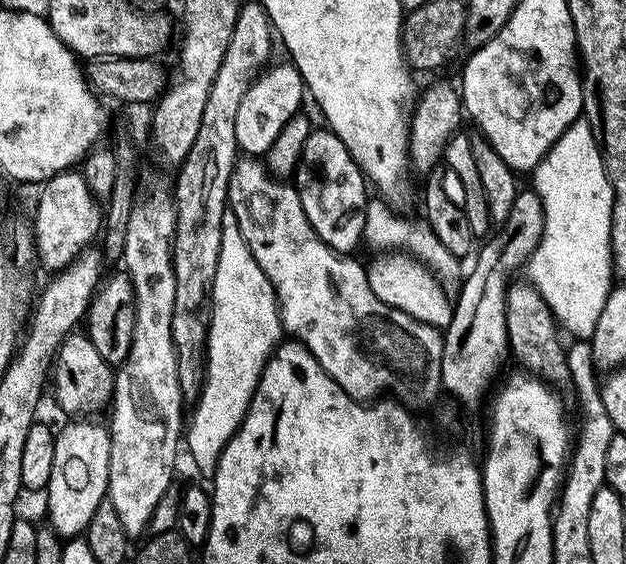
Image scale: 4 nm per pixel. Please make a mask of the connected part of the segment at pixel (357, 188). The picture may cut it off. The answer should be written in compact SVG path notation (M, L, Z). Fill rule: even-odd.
M315 128L308 135L292 181L300 195L304 215L318 238L334 252L350 255L364 241L362 232L366 222L368 182L342 140L329 128L321 128Z

